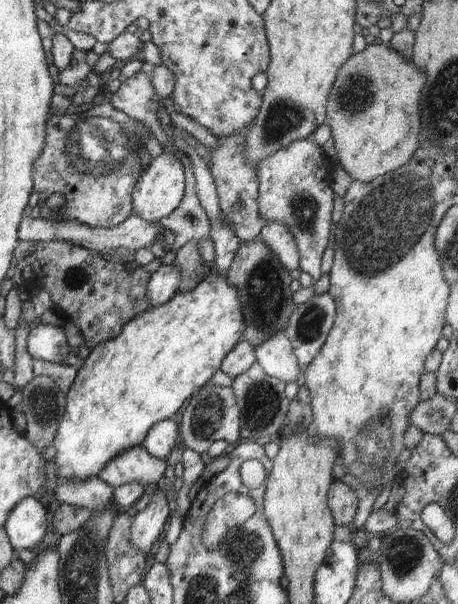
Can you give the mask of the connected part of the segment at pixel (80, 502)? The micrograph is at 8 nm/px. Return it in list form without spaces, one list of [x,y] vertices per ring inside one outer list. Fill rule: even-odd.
[[[99,477],[84,481],[62,481],[57,479],[55,497],[57,503],[69,504],[88,511],[104,509],[113,500],[113,488]]]

